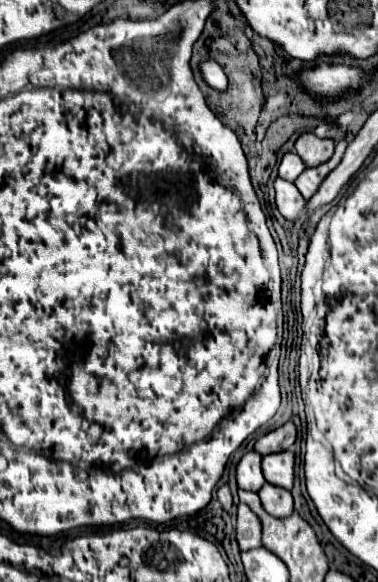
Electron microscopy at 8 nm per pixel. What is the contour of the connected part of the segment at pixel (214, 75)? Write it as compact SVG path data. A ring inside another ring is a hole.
M205 60L201 62L201 72L203 72L203 78L205 82L213 88L213 90L225 90L227 86L227 76L223 72L223 68L215 62L215 60Z

